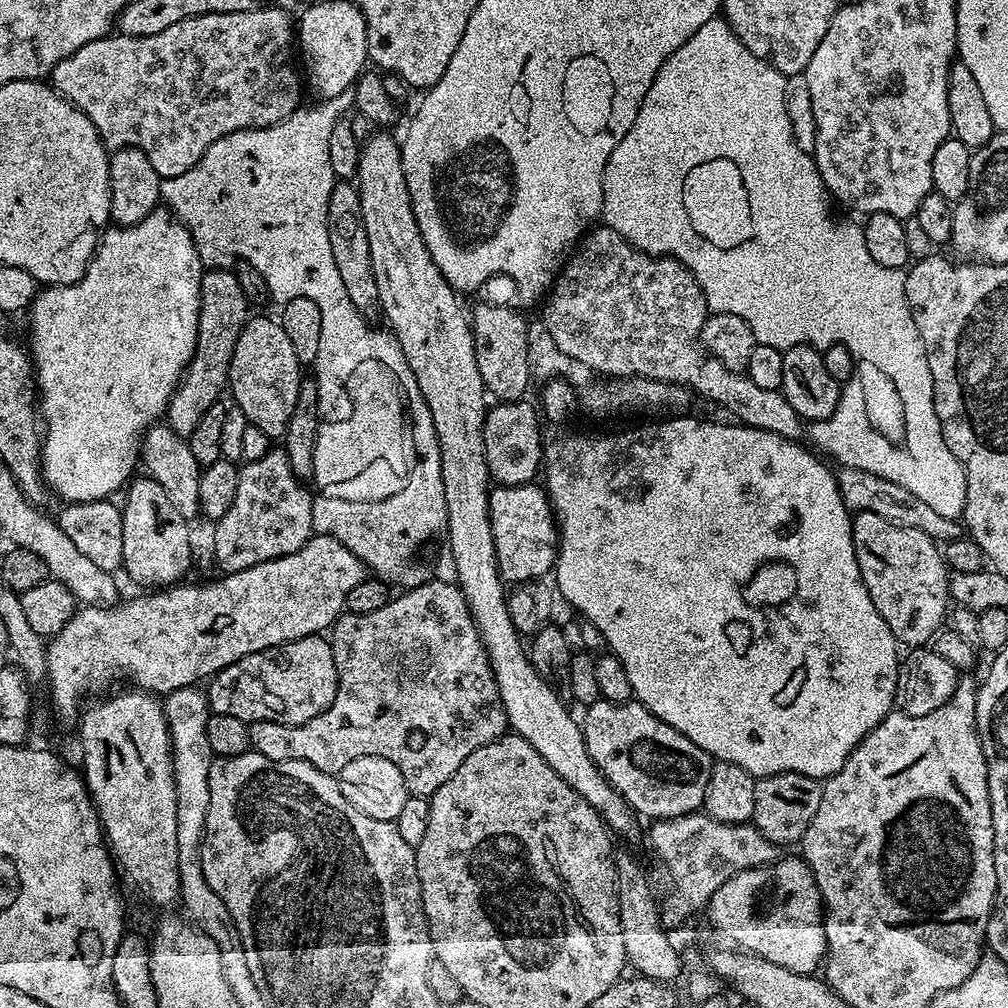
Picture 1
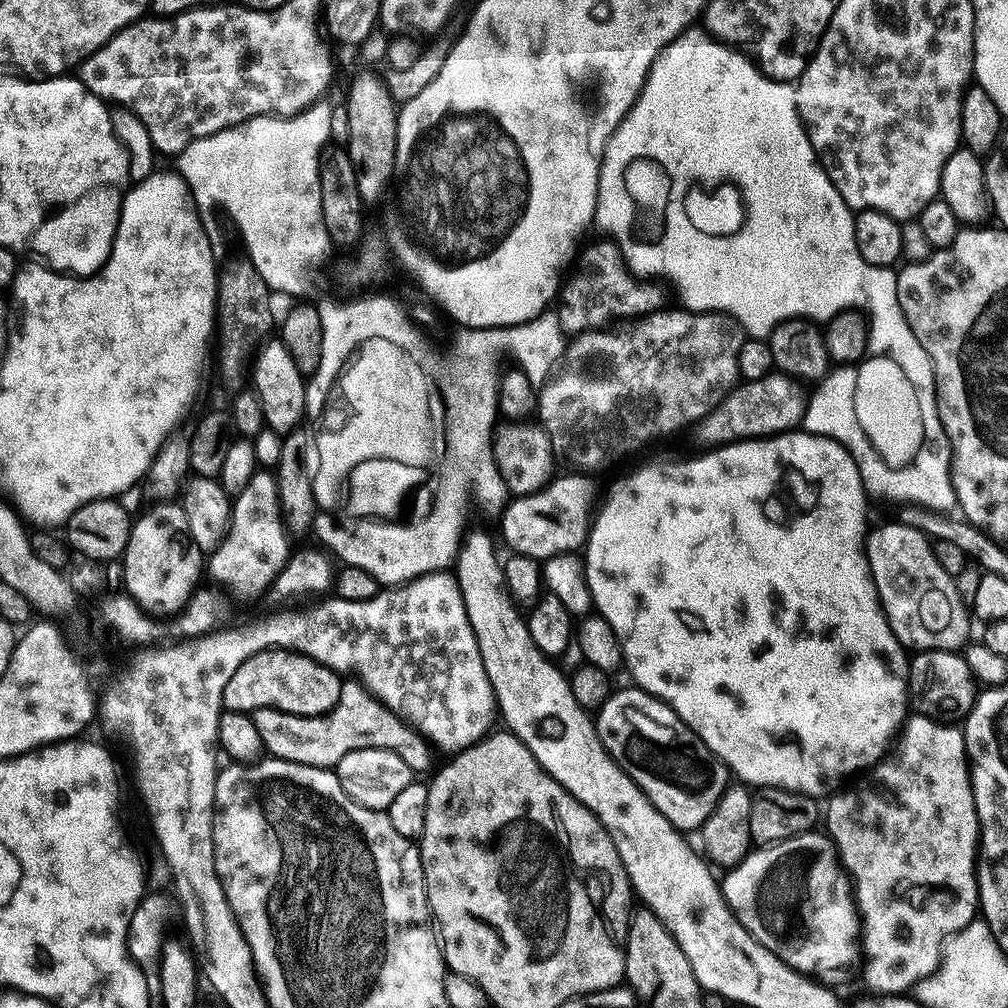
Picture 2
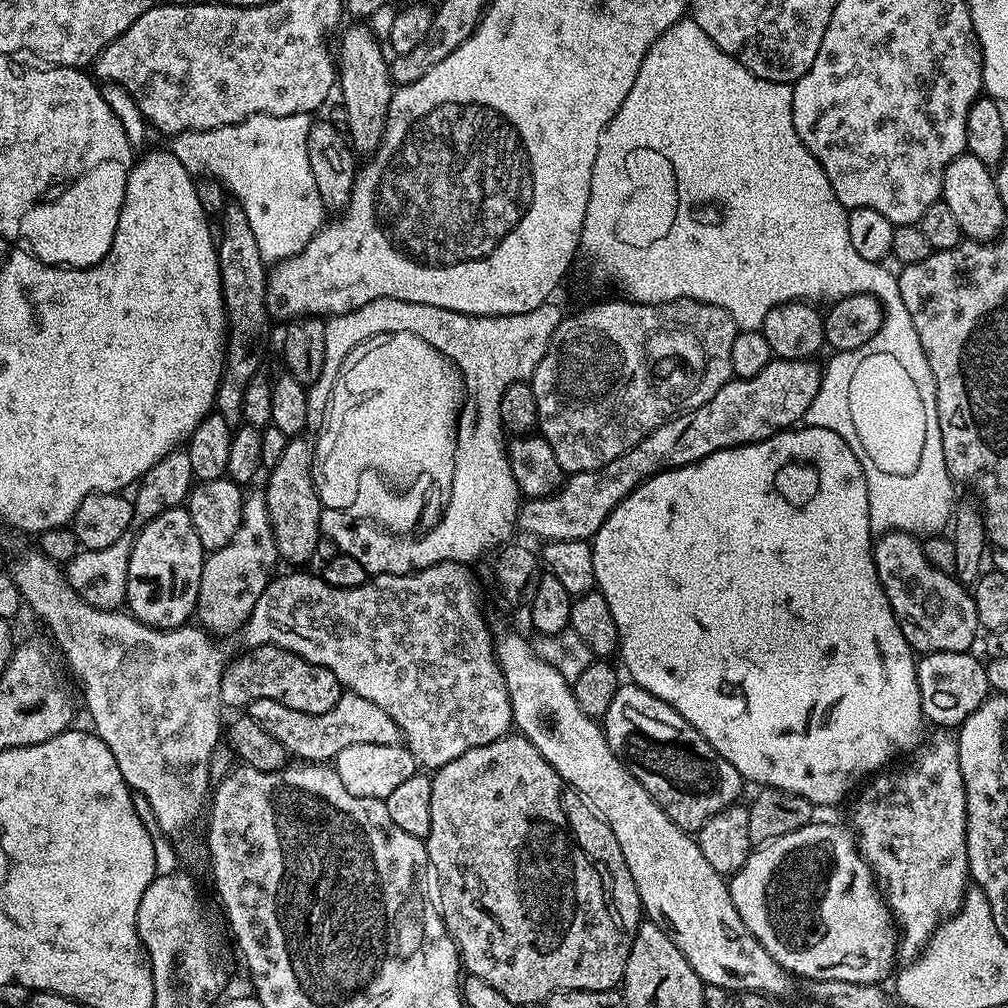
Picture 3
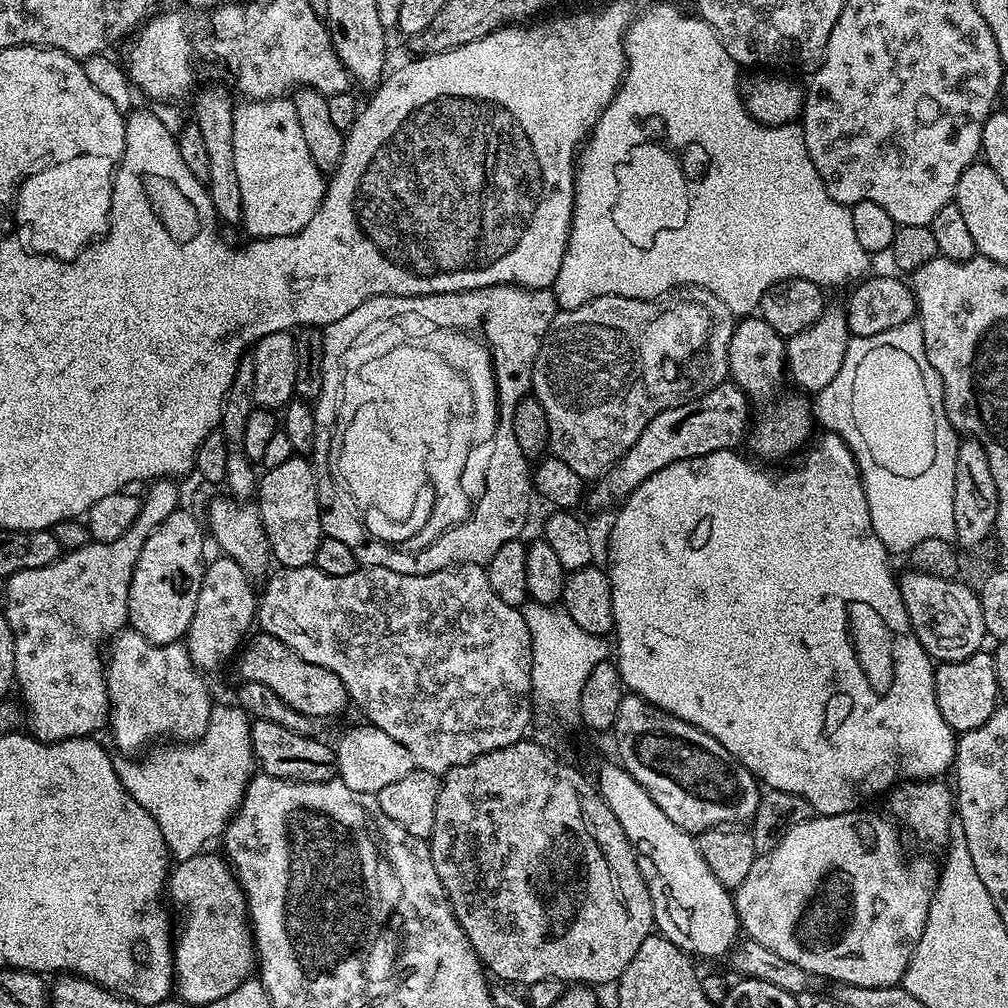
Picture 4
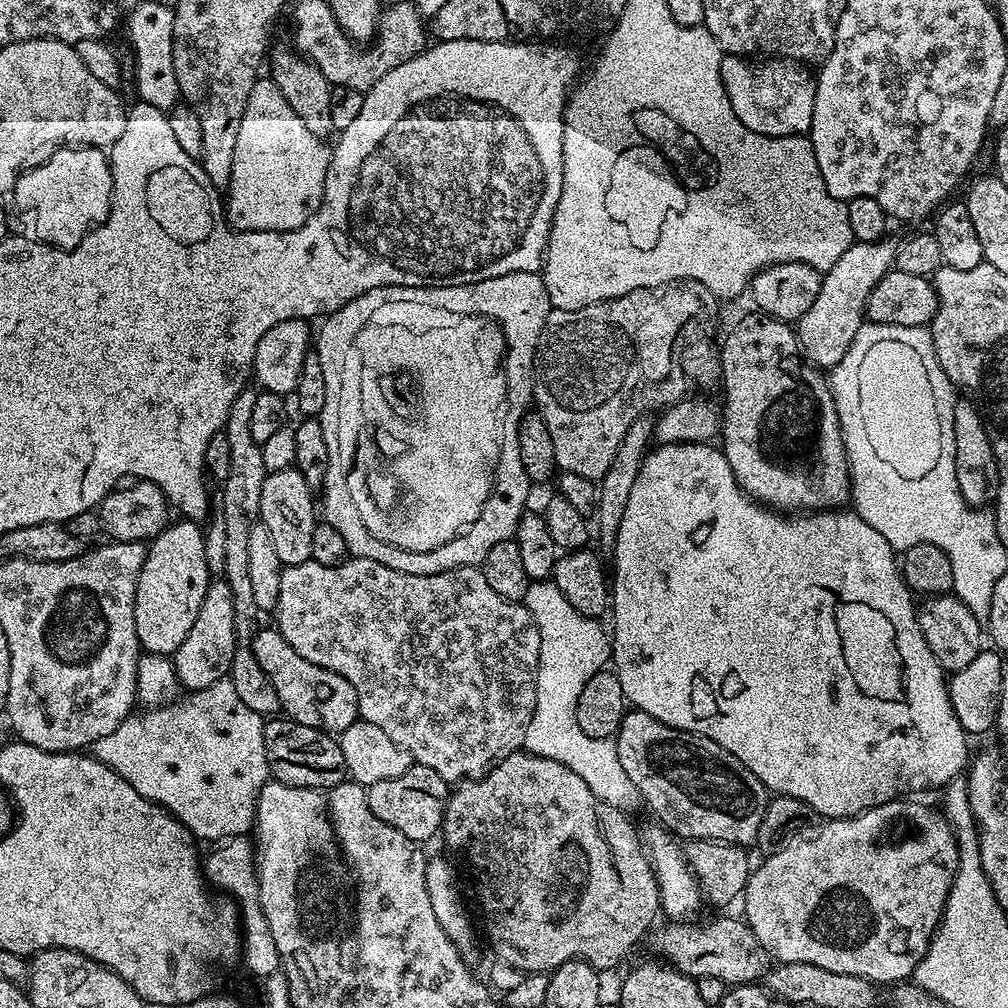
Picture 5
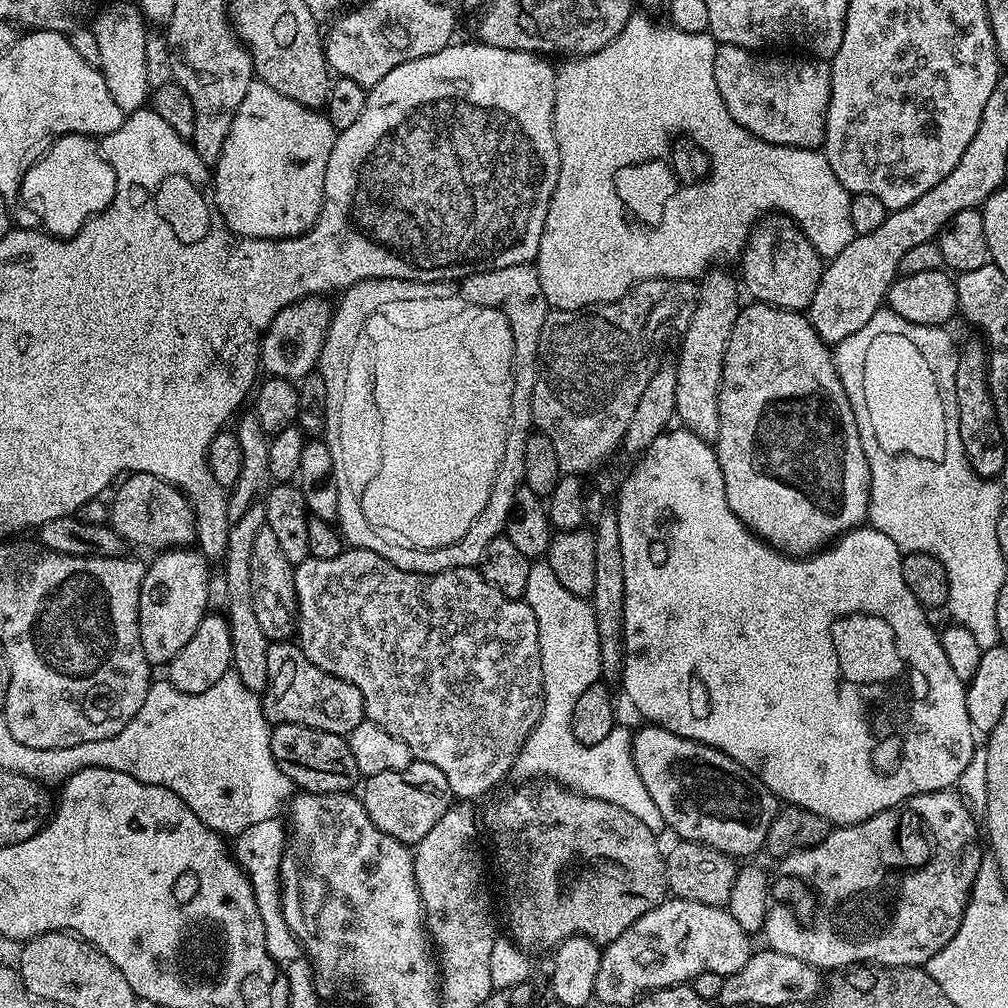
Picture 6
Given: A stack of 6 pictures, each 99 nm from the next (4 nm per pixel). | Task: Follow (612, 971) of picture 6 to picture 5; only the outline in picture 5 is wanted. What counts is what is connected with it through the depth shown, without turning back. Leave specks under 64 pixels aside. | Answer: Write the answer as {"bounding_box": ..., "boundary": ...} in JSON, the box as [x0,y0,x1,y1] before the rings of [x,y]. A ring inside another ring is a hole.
{"bounding_box":[660,916,770,986],"boundary":[[[720,916],[704,925],[696,922],[672,922],[660,936],[660,948],[669,956],[671,967],[686,976],[722,978],[729,986],[756,982],[767,973],[770,957],[743,919]]]}

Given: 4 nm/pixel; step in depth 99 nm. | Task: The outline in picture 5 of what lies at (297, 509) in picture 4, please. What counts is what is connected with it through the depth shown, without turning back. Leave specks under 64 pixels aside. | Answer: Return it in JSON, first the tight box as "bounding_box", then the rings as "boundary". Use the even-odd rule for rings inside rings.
{"bounding_box":[259,466,318,565],"boundary":[[[295,466],[286,470],[269,472],[266,482],[262,482],[262,506],[259,523],[264,525],[274,542],[274,551],[278,553],[281,565],[305,564],[312,559],[310,541],[314,535],[314,526],[318,522],[316,504],[312,501],[314,490],[306,486],[306,478]]]}

